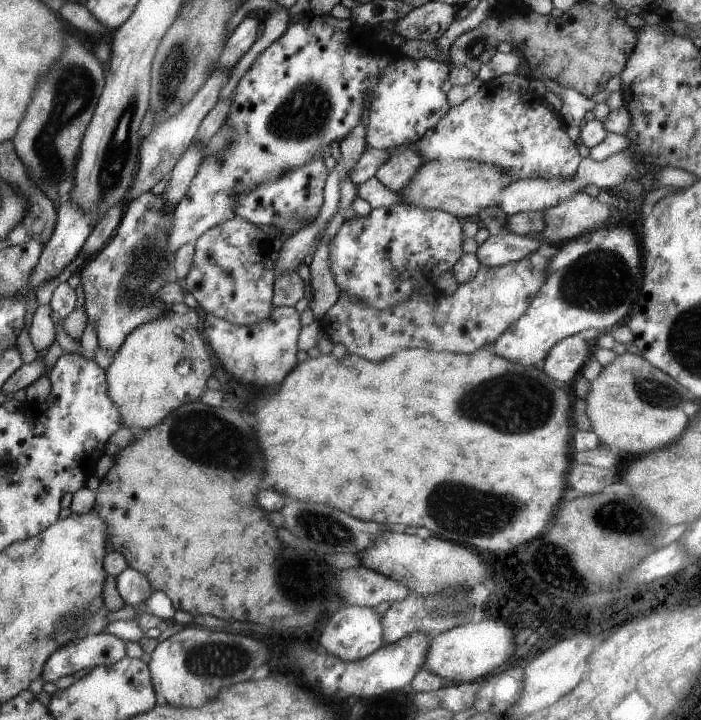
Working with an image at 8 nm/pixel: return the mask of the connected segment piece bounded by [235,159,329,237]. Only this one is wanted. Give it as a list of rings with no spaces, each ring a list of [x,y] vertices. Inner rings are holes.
[[[315,159],[310,164],[285,172],[275,181],[268,181],[267,183],[253,187],[242,193],[237,193],[235,198],[237,202],[235,208],[236,216],[246,219],[255,225],[279,226],[283,230],[283,234],[289,237],[308,226],[308,224],[312,224],[323,206],[324,193],[326,192],[327,176],[329,172],[323,160],[324,159]]]

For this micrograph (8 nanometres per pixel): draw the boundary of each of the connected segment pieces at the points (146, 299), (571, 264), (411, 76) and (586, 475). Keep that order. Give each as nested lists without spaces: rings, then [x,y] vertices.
[[[152,191],[139,194],[124,208],[119,225],[115,228],[113,236],[108,244],[100,249],[96,256],[90,258],[90,262],[82,268],[81,282],[85,292],[85,313],[87,324],[92,324],[100,348],[108,349],[116,354],[124,344],[124,341],[144,323],[160,318],[170,307],[155,295],[163,288],[164,282],[169,282],[164,276],[168,276],[169,260],[167,258],[168,237],[174,226],[175,214],[168,208],[164,197],[154,195]]]
[[[602,226],[594,232],[578,235],[560,246],[560,252],[552,258],[550,269],[547,270],[547,280],[532,299],[527,312],[492,344],[497,355],[522,366],[538,365],[565,338],[588,328],[594,328],[603,334],[626,322],[630,316],[632,308],[639,300],[640,286],[643,286],[638,238],[626,227],[608,229]]]
[[[402,54],[384,69],[383,76],[374,91],[368,114],[368,132],[365,136],[367,146],[375,149],[396,148],[400,145],[414,144],[424,136],[438,121],[451,110],[442,83],[450,76],[451,68],[446,62],[411,59]]]
[[[574,463],[571,473],[568,474],[568,484],[575,495],[602,493],[604,489],[612,486],[616,473],[617,471],[610,469]]]

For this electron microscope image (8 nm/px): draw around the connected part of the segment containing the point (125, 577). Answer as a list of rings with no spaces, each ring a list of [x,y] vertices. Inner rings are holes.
[[[129,567],[117,577],[117,589],[126,605],[142,604],[155,591],[150,579],[142,572]]]

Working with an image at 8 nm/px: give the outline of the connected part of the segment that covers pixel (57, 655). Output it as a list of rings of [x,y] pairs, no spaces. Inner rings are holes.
[[[98,633],[59,648],[43,666],[42,679],[54,682],[81,668],[110,666],[126,657],[126,642],[115,635]]]

